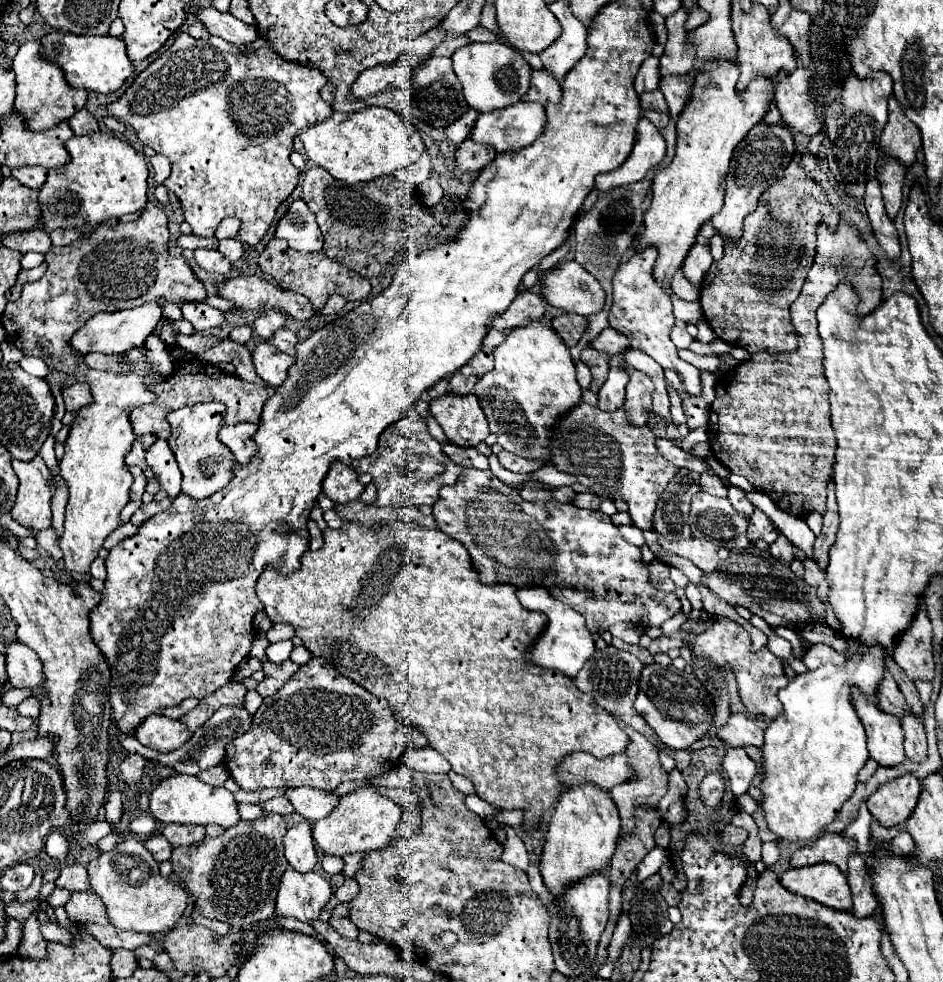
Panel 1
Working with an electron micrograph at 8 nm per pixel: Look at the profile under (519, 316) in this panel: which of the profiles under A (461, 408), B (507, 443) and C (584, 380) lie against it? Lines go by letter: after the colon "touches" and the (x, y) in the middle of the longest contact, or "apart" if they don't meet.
A: apart
B: touches (523, 324)
C: apart

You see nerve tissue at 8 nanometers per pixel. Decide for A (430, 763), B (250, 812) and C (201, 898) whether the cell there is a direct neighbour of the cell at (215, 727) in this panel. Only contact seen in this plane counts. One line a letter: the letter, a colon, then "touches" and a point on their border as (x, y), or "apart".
A: apart
B: apart
C: apart

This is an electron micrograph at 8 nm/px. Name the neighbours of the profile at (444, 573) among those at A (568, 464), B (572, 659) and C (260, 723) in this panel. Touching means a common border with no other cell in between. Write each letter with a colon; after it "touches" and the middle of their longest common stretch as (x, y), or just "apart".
A: apart
B: touches (537, 637)
C: touches (375, 695)

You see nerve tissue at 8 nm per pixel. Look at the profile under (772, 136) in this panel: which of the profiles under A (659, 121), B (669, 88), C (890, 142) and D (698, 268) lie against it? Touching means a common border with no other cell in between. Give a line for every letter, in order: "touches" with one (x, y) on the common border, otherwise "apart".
A: apart
B: apart
C: apart
D: touches (713, 226)

